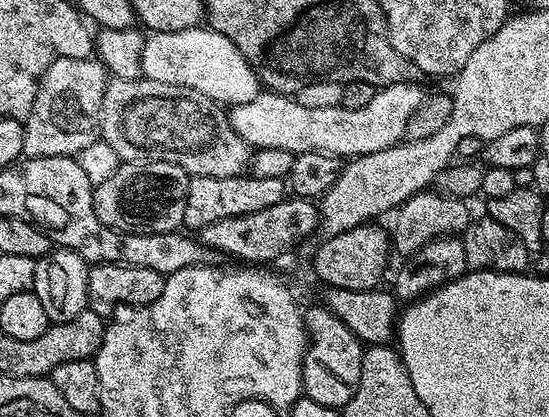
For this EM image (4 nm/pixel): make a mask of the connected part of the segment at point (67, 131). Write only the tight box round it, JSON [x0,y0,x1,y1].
[24,56,109,157]

